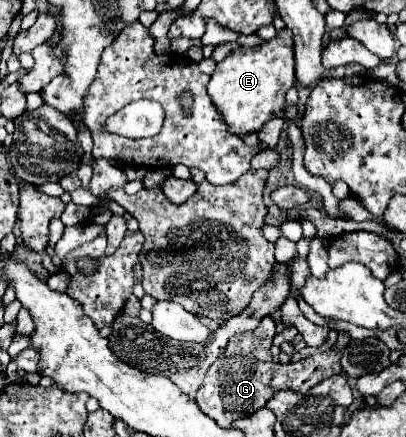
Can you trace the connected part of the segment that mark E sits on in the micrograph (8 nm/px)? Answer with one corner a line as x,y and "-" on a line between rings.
286,28
278,32
274,40
268,40
262,46
234,50
216,66
208,84
208,94
230,132
234,132
240,138
252,132
258,134
266,122
276,118
276,112
284,110
284,96
288,88
296,82
292,46
292,32

